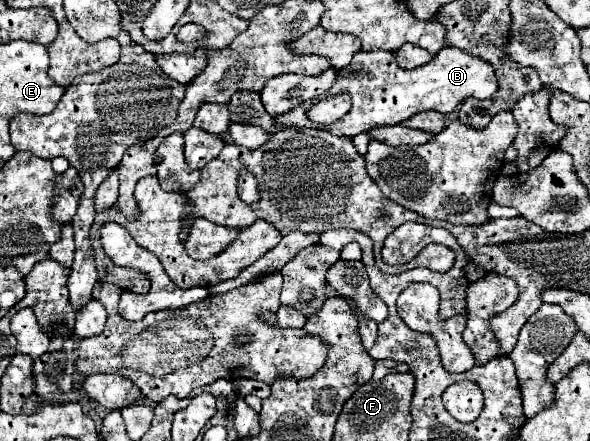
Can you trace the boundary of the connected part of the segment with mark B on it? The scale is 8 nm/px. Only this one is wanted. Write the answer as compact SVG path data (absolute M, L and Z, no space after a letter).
M446 47L434 59L422 67L416 67L412 71L400 69L392 57L390 51L358 51L348 67L337 71L337 80L327 96L334 96L343 91L352 95L352 109L338 119L332 125L318 125L312 123L306 117L306 109L298 105L296 109L276 115L274 123L280 127L316 127L330 131L338 137L356 137L360 133L366 133L374 127L384 125L396 125L404 119L410 119L412 115L420 111L440 111L440 113L452 113L464 99L490 99L496 93L496 73L488 61L464 53L456 47Z

